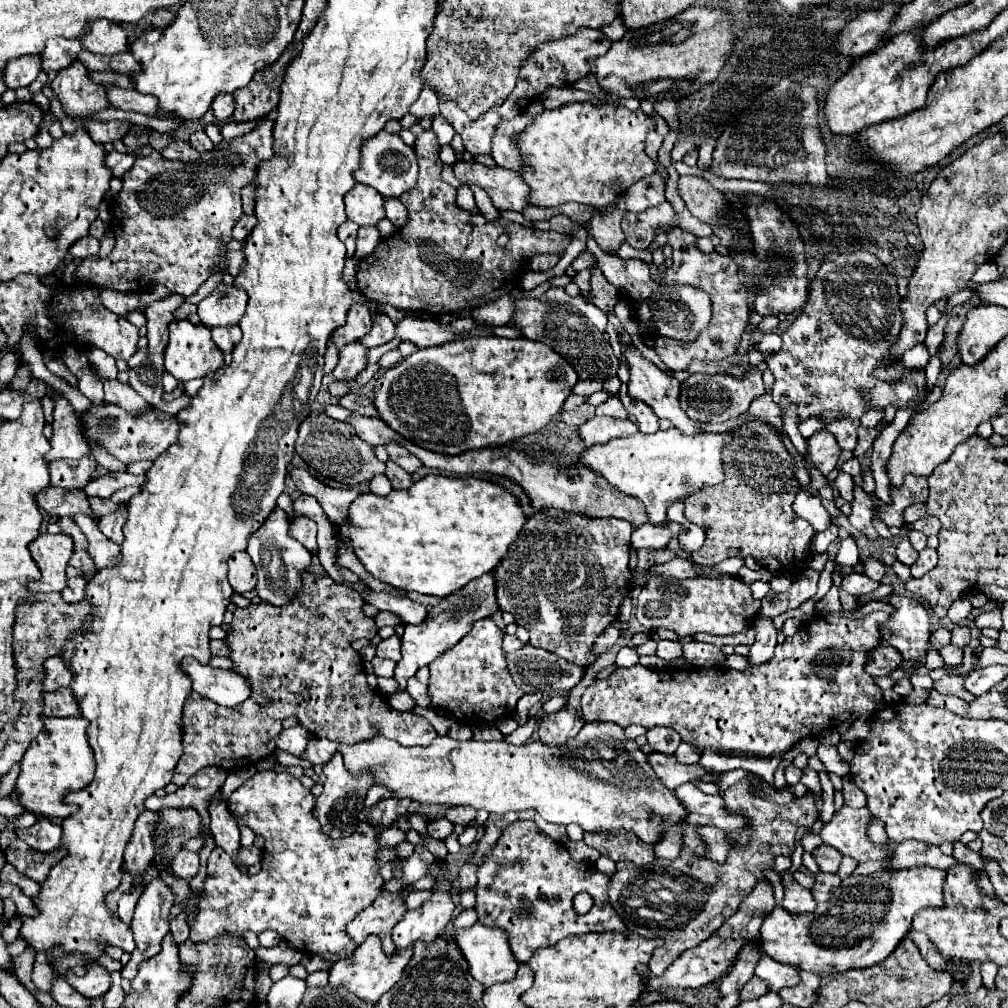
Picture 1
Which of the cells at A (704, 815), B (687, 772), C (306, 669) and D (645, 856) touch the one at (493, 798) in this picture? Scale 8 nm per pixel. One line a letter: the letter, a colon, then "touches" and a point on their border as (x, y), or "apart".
A: touches (681, 805)
B: touches (656, 775)
C: touches (372, 737)
D: touches (638, 839)

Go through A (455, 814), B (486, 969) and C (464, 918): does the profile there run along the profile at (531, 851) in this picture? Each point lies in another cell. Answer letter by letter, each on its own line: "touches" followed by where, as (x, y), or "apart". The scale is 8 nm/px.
A: apart
B: touches (505, 935)
C: touches (476, 914)

